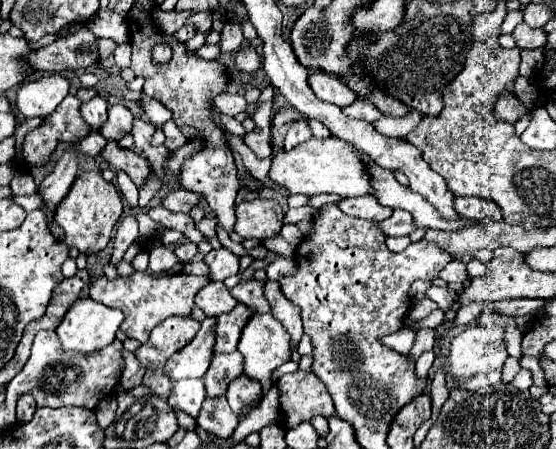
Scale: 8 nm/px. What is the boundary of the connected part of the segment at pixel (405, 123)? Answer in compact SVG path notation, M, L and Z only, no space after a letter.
M412 110L401 118L384 116L372 123L373 127L381 134L389 137L403 138L409 134L424 118L424 114Z

